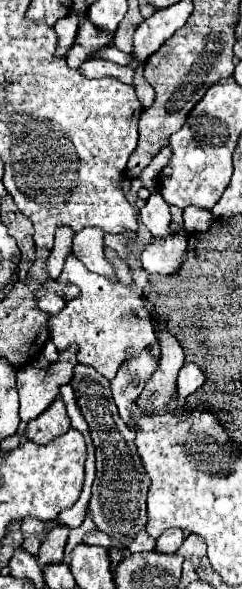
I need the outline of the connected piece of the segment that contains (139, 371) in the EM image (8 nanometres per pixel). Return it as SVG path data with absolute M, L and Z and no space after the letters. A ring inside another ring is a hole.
M141 351L139 357L125 361L119 367L115 379L111 381L111 391L113 391L115 405L119 409L119 415L133 431L135 431L135 423L133 423L131 407L133 407L135 399L139 397L143 383L149 379L149 375L155 369L157 369L157 361L153 359L151 351Z

